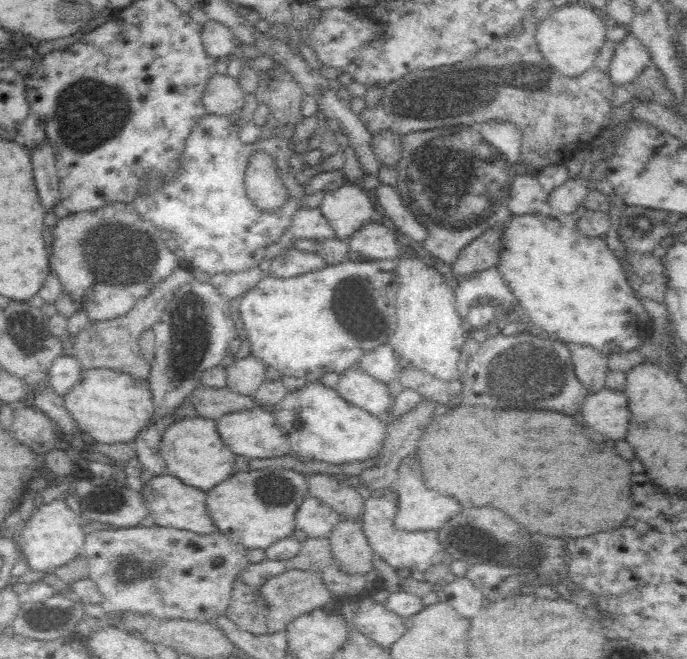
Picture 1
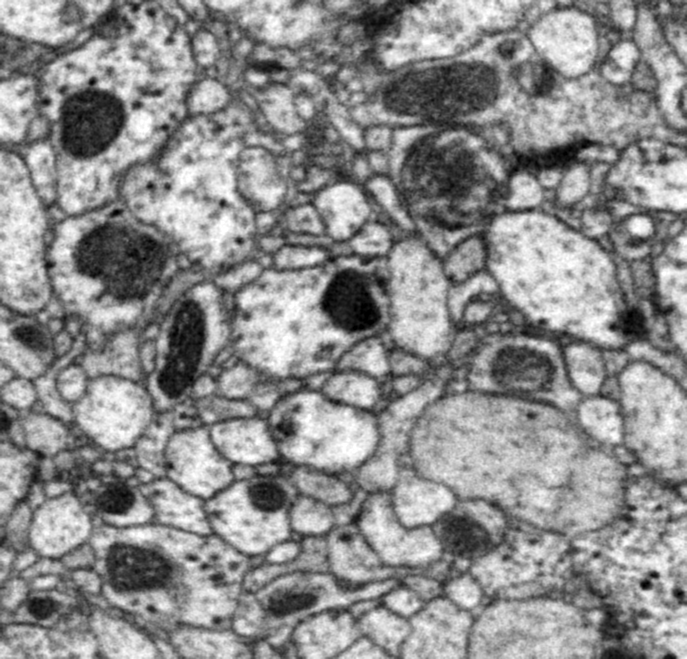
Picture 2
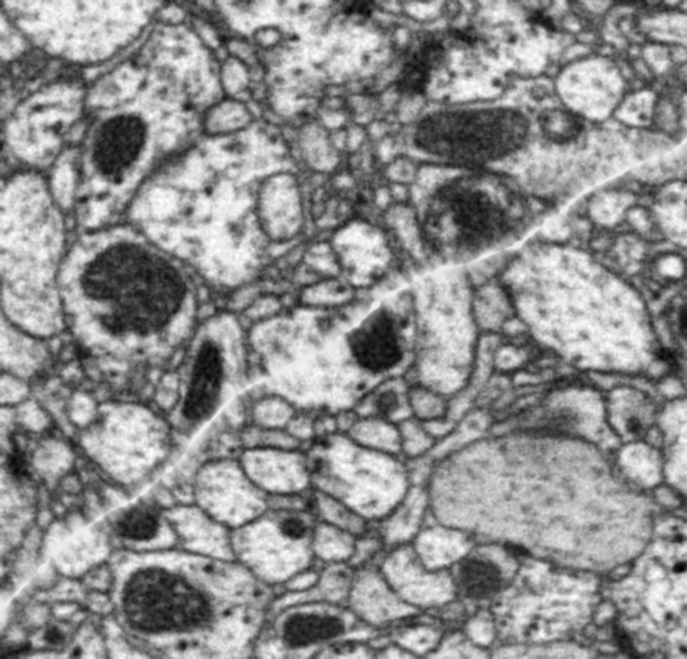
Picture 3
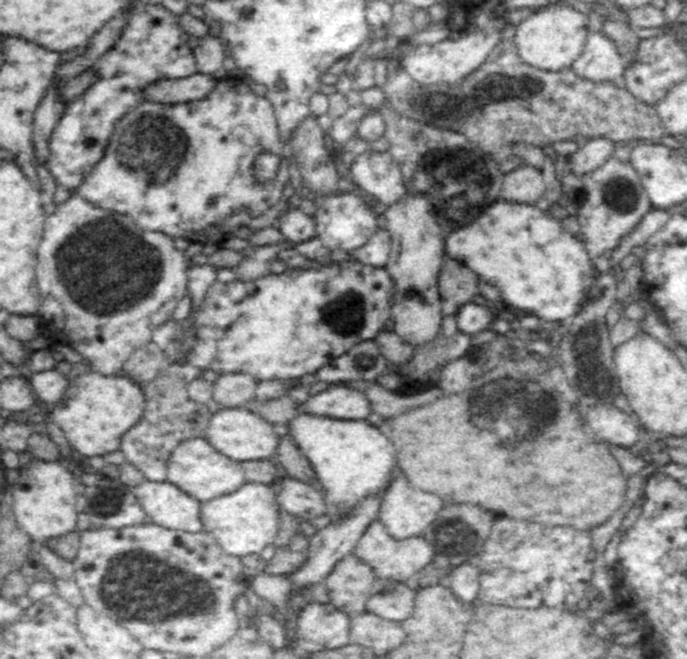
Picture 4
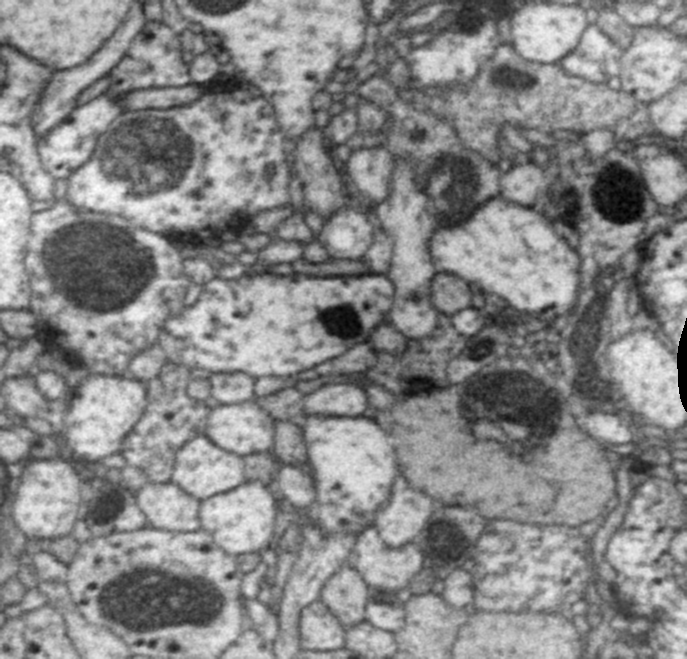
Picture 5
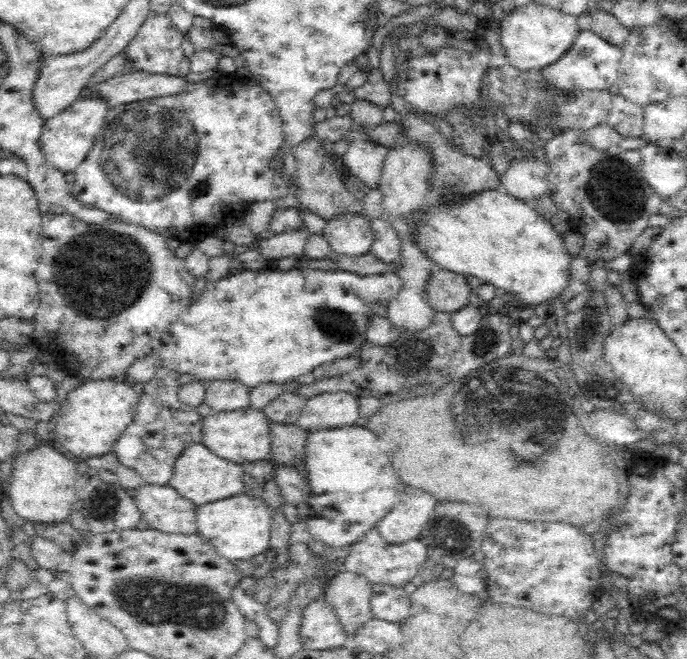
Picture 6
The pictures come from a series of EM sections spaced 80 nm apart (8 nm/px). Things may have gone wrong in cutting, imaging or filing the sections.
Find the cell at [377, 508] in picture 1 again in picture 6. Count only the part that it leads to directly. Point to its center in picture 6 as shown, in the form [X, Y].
[381, 563]

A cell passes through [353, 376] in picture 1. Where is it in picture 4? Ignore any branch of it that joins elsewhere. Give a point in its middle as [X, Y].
[340, 403]

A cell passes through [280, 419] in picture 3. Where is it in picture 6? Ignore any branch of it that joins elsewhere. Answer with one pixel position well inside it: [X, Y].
[223, 396]

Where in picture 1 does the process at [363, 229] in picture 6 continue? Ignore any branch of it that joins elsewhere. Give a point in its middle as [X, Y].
[348, 208]

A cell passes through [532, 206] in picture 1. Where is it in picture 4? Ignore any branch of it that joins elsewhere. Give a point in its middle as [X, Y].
[525, 184]

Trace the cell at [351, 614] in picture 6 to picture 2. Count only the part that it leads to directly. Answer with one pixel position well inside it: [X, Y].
[350, 559]

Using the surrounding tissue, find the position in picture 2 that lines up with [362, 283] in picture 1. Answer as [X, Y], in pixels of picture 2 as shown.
[358, 278]

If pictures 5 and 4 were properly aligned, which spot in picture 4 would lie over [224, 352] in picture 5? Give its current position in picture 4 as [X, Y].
[222, 356]

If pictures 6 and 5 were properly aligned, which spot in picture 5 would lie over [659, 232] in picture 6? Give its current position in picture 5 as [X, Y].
[659, 235]

